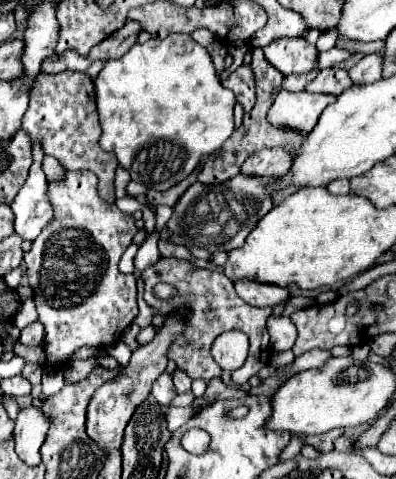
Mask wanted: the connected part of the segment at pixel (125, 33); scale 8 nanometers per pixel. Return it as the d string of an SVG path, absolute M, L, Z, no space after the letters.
M128 20L120 30L116 30L112 36L108 36L104 42L100 42L100 46L94 46L90 52L88 52L88 60L102 60L102 62L108 62L108 60L116 60L120 58L124 52L128 52L132 48L132 44L136 44L136 36L142 28Z

